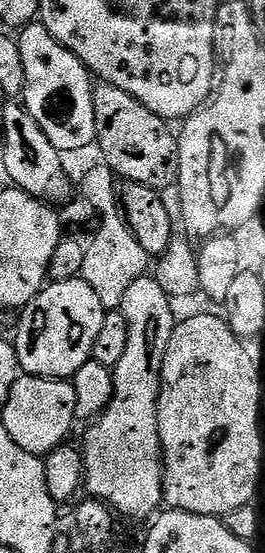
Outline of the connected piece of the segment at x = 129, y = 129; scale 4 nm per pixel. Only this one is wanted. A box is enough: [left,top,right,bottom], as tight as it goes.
[94,82,178,189]

